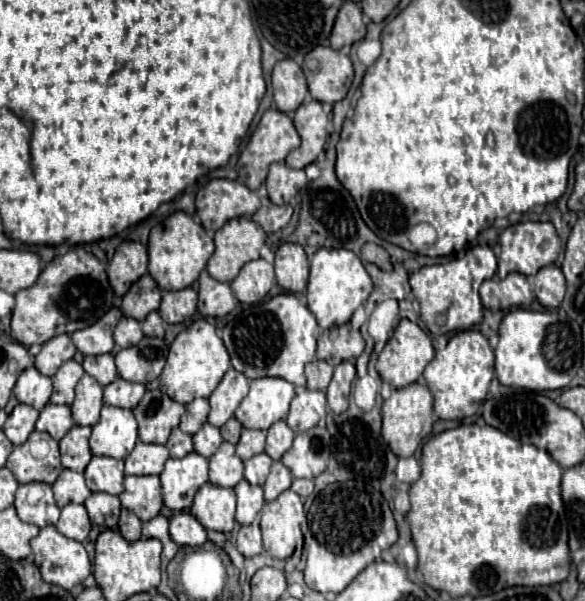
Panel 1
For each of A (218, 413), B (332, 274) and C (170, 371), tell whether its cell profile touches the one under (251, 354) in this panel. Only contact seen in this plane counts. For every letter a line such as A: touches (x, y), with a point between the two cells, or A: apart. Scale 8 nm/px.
A: touches (240, 372)
B: touches (314, 317)
C: touches (225, 347)

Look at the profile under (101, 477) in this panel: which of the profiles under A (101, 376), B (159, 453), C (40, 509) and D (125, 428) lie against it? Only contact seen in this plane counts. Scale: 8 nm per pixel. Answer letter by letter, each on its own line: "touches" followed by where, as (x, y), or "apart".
A: apart
B: touches (124, 467)
C: apart
D: touches (109, 456)

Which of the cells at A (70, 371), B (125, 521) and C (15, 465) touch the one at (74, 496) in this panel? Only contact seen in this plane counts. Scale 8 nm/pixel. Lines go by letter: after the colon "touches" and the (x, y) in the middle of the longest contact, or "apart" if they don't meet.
A: apart
B: apart
C: touches (57, 476)

